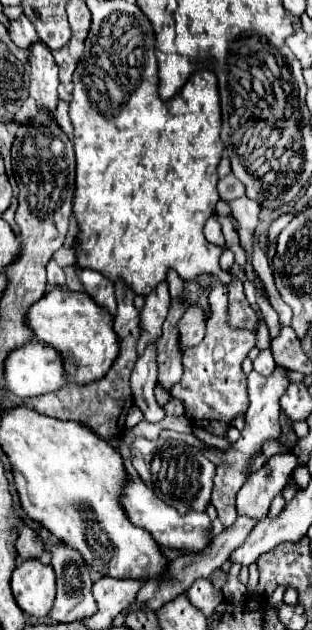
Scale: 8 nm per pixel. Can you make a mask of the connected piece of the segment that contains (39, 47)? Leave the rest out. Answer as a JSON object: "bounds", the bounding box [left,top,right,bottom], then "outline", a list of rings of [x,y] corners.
{"bounds":[29,41,57,111],"outline":[[[41,41],[29,47],[29,73],[31,73],[31,87],[29,93],[37,101],[39,107],[47,111],[57,109],[57,63],[49,51],[49,47]]]}

